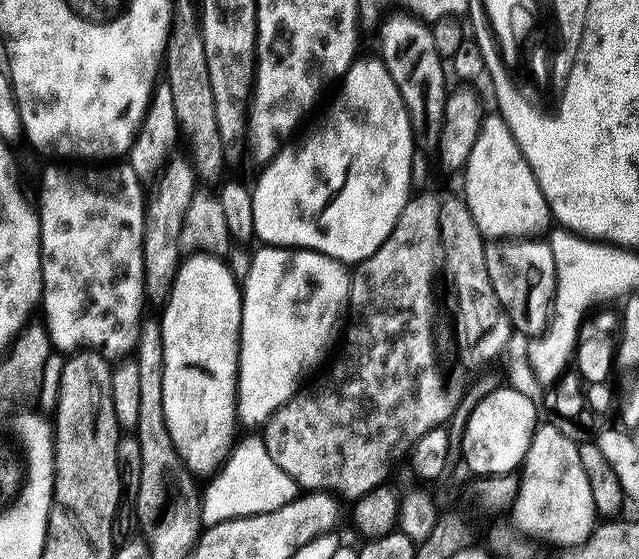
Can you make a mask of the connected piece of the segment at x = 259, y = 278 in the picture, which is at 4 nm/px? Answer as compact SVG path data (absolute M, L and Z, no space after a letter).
M266 245L258 246L258 248L258 251L253 255L253 260L249 263L249 272L245 275L245 283L243 279L243 290L241 293L241 353L237 361L237 371L243 371L243 373L237 373L237 417L242 424L245 422L249 427L258 426L257 428L260 428L269 420L267 413L271 413L271 409L275 409L275 405L285 405L294 396L291 394L291 389L299 389L296 387L293 379L300 379L299 373L308 376L310 374L309 365L315 365L315 361L319 361L322 364L326 362L326 359L323 357L323 351L328 351L328 349L325 345L327 343L335 343L335 340L331 337L331 331L339 331L339 324L342 322L343 313L335 313L335 317L331 321L327 321L325 315L321 313L321 309L309 307L309 303L303 303L303 299L297 299L297 285L299 285L301 277L305 277L305 273L301 273L299 265L295 263L297 249Z

